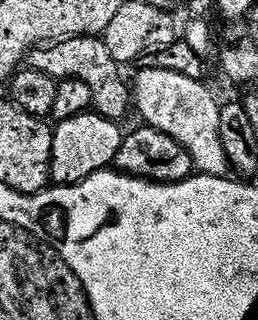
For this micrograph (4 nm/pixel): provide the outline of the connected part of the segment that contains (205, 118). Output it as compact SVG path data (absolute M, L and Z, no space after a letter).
M146 69L139 71L136 80L133 79L133 99L137 113L141 114L141 121L148 126L158 128L168 136L174 137L190 152L193 169L200 174L208 174L215 178L227 177L231 171L226 150L222 145L221 133L219 131L219 117L221 116L221 103L217 101L213 92L202 80L192 80L188 76L179 75L166 69Z

